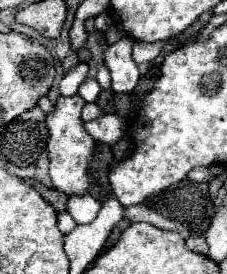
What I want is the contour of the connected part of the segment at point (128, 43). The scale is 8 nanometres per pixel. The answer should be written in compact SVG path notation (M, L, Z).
M123 37L113 45L103 45L103 61L111 71L111 89L115 93L133 93L141 73L125 49L131 49L133 41Z

